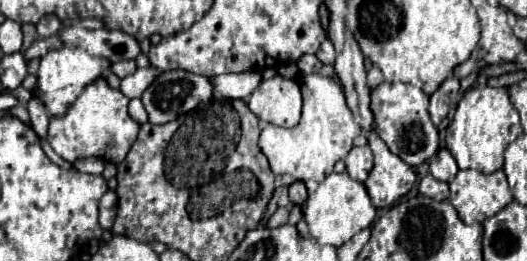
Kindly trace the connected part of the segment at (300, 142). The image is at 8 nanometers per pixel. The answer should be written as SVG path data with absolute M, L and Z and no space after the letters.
M313 73L303 77L303 111L299 123L291 129L267 123L261 129L259 149L267 157L269 167L275 175L287 173L290 175L290 183L311 179L303 183L307 186L308 193L312 193L319 186L316 181L321 181L325 179L325 175L333 173L333 165L345 159L357 135L361 135L361 129L355 123L351 109L347 107L341 83L333 81L331 77Z

